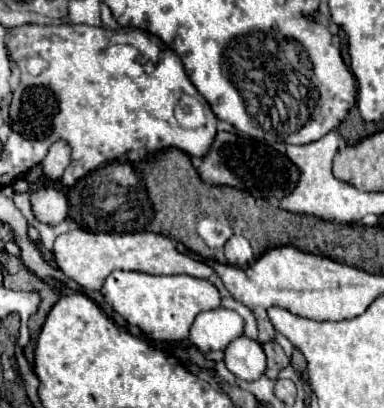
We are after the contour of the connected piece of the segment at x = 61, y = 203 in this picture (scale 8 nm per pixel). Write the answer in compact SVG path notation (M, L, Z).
M42 188L30 194L30 204L34 216L48 226L60 224L68 214L66 196L54 188Z

